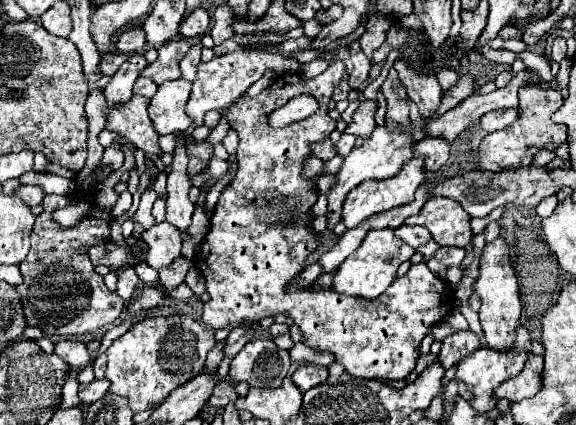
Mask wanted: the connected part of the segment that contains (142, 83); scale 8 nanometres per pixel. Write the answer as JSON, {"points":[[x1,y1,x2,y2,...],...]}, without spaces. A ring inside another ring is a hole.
{"points":[[140,76,140,78,136,80,136,84,134,84,134,94,138,94,138,96,148,96,148,98,152,98,152,96,156,94,156,90,158,90,158,86,154,84,152,78]]}

